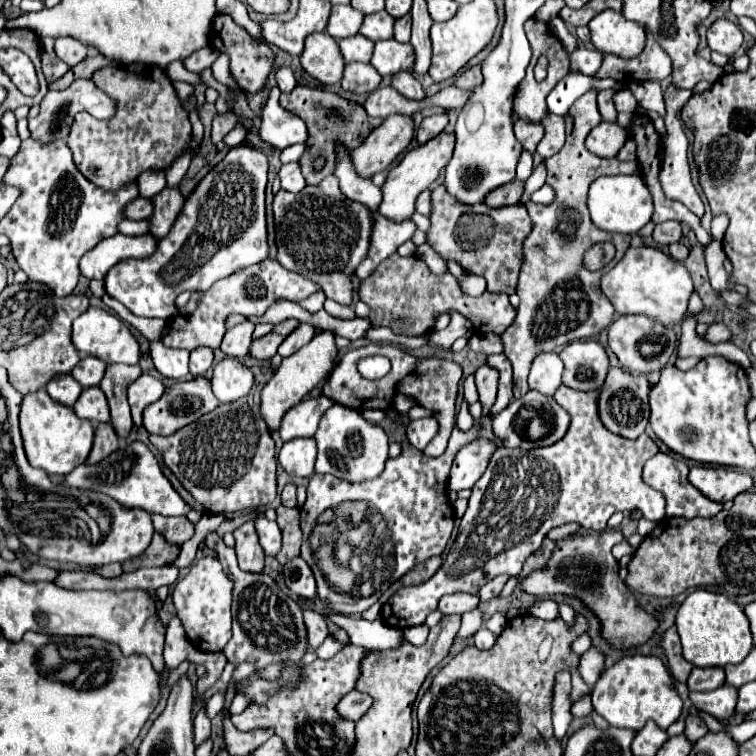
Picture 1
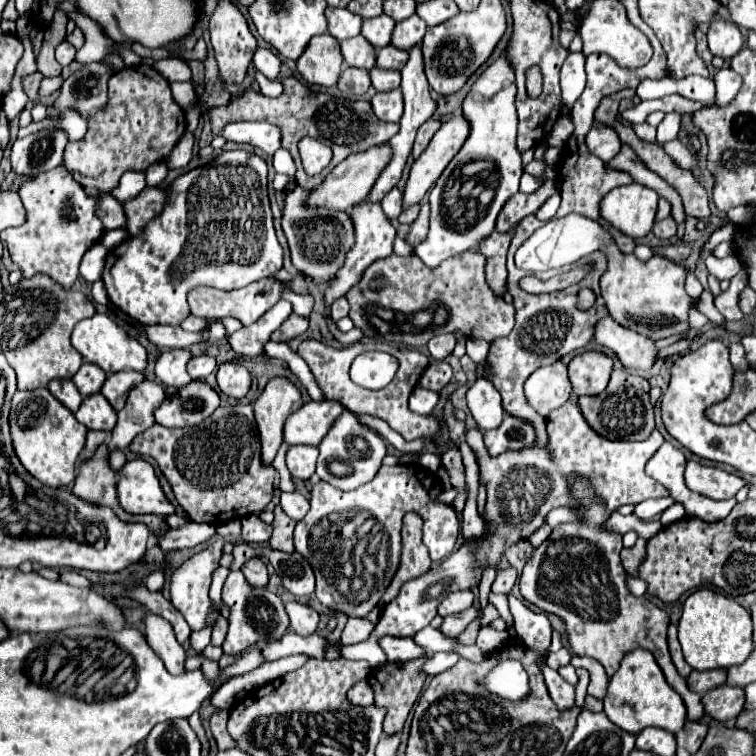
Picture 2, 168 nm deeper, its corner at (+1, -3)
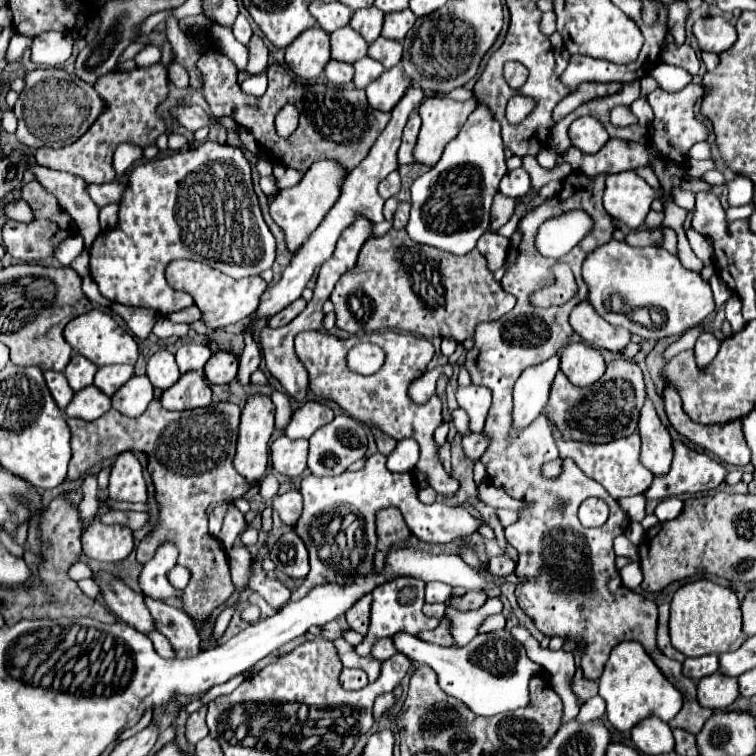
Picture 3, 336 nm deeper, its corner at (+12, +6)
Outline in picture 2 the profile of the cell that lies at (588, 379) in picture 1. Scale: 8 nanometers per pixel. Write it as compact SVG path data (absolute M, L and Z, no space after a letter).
M579 352L569 362L569 380L575 396L595 396L607 388L613 360L603 352Z

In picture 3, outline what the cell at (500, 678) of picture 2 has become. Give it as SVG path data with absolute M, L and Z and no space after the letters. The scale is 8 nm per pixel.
M506 629L486 635L480 633L464 647L458 645L440 647L434 643L420 641L418 637L408 633L398 633L394 637L394 645L398 647L400 653L408 655L416 663L432 667L438 675L438 685L446 695L462 701L476 715L486 715L486 717L528 707L530 705L528 681L532 679L532 675L542 673L542 667L530 661L524 645L516 641Z

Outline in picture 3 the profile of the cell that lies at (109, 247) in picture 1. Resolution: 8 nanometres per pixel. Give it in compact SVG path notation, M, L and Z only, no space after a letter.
M72 233L72 237L64 239L56 249L54 249L54 259L60 261L60 265L68 267L84 249L84 239L80 237L80 233Z

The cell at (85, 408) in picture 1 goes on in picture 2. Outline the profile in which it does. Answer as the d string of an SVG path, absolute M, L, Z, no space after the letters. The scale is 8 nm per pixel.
M103 394L87 396L81 402L81 406L75 412L75 416L89 430L105 430L105 432L111 432L113 426L115 426L115 422L117 422L117 414L115 414L115 410L111 408L111 404L107 402L107 398Z

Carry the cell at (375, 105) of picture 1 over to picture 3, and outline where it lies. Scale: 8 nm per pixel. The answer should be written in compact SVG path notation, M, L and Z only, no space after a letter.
M398 65L386 69L376 81L366 87L368 103L380 111L392 111L410 85L412 81L402 73Z

